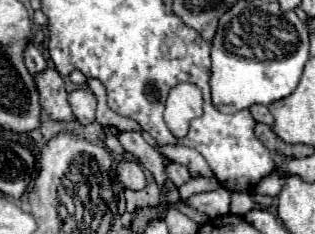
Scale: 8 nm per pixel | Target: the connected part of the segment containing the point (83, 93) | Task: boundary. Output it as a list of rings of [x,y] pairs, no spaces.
[[[77,88],[69,94],[69,106],[81,124],[95,122],[97,100],[89,88]]]

